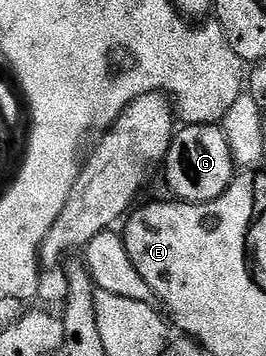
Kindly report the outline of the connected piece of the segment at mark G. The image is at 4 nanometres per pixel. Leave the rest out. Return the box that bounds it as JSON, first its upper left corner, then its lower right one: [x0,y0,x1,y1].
[162,123,238,203]

